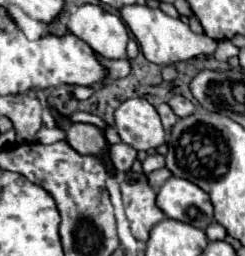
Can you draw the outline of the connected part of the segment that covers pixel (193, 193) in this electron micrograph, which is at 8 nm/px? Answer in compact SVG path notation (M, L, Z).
M171 176L157 192L157 206L167 218L187 222L195 228L207 228L213 222L209 196L189 180Z

